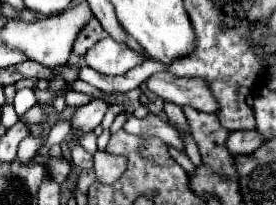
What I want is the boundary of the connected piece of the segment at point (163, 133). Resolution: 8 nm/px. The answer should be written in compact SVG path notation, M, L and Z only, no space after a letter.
M149 114L145 118L135 118L131 116L127 120L127 124L123 126L123 130L135 134L135 136L141 136L141 138L161 138L165 144L177 148L177 150L183 150L183 142L179 140L179 134L173 126L165 124L159 116L155 114Z

